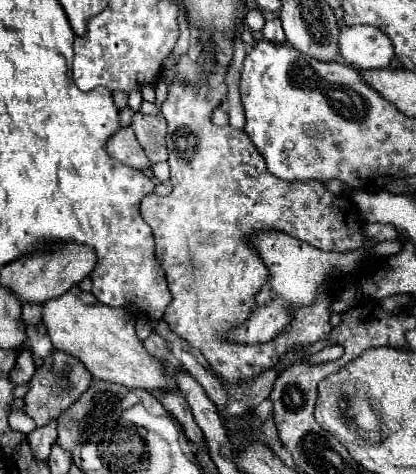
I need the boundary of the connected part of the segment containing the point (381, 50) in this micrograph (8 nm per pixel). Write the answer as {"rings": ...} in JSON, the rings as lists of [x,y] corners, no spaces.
{"rings":[[[345,25],[339,29],[341,57],[359,69],[383,69],[393,59],[391,39],[371,25]]]}

